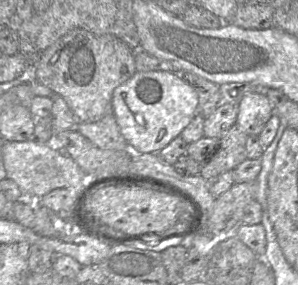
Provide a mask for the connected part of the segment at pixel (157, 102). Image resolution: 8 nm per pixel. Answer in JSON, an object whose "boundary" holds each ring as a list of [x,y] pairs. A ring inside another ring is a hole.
{"boundary":[[[137,71],[129,80],[118,86],[112,97],[112,113],[119,130],[131,151],[144,154],[157,154],[174,138],[180,136],[183,129],[197,114],[198,95],[182,78],[180,73],[169,71]]]}

